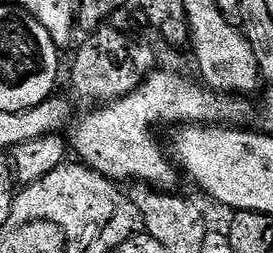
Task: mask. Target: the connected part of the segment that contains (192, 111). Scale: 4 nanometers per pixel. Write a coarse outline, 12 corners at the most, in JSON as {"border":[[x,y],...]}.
{"border":[[154,70],[71,136],[114,182],[169,190],[179,172],[153,128],[245,126],[252,106]]}

